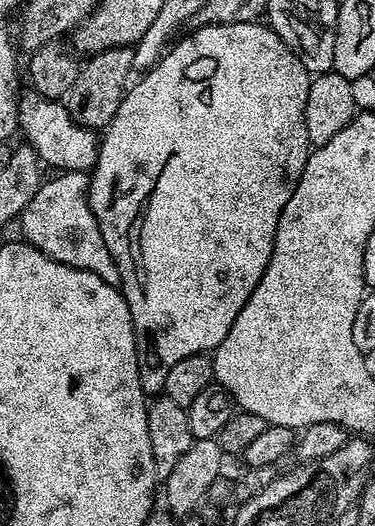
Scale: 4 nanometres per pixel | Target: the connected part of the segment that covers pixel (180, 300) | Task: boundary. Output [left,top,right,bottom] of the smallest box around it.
[89,21,311,392]

